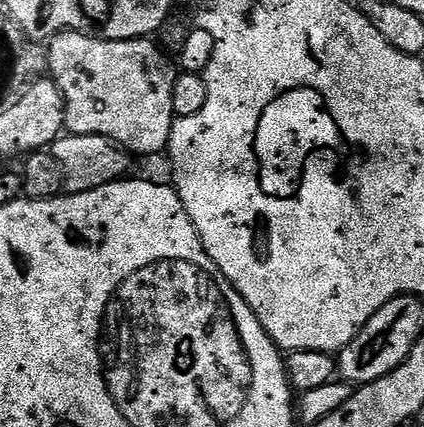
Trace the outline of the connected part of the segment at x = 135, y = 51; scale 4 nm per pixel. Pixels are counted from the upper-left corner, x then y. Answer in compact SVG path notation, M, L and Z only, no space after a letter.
M64 30L47 43L47 71L65 98L65 131L71 135L107 137L130 156L164 152L173 128L171 93L178 72L149 37L139 39L103 39L81 31Z

